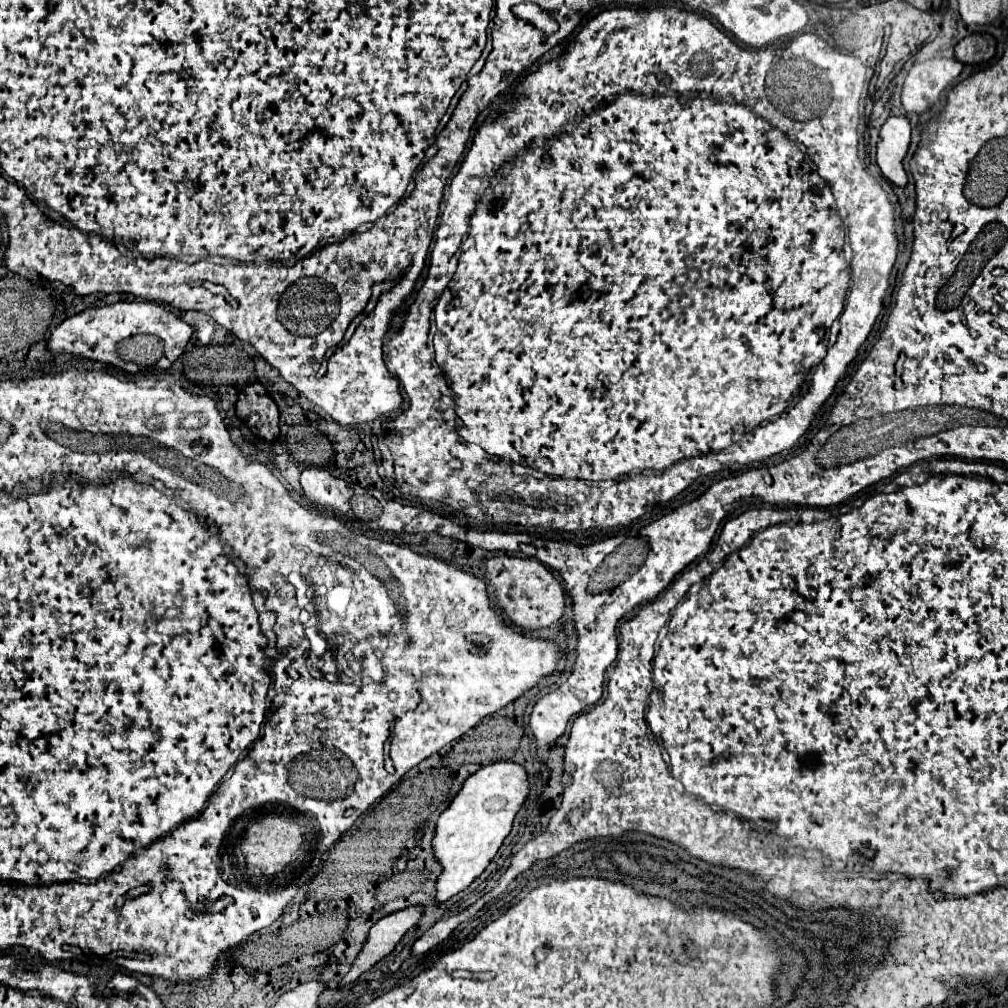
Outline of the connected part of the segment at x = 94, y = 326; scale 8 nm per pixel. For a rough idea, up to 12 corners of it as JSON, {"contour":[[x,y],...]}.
{"contour":[[150,301],[90,307],[52,329],[46,349],[109,363],[114,347],[160,335],[168,369],[194,327]]}

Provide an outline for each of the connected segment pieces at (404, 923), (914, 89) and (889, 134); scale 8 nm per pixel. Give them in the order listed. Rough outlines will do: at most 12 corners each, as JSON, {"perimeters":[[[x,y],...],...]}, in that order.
{"perimeters":[[[406,907],[372,925],[340,985],[356,981],[416,925],[422,907]],[[956,59],[916,63],[904,79],[908,115],[928,111],[962,73]],[[890,117],[880,129],[878,167],[906,187],[902,159],[910,147],[906,117]]]}

